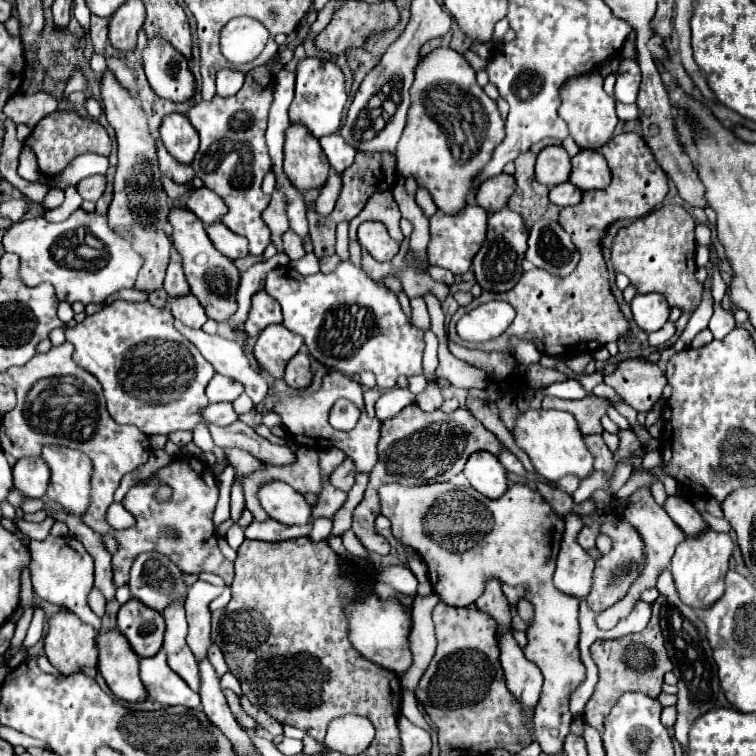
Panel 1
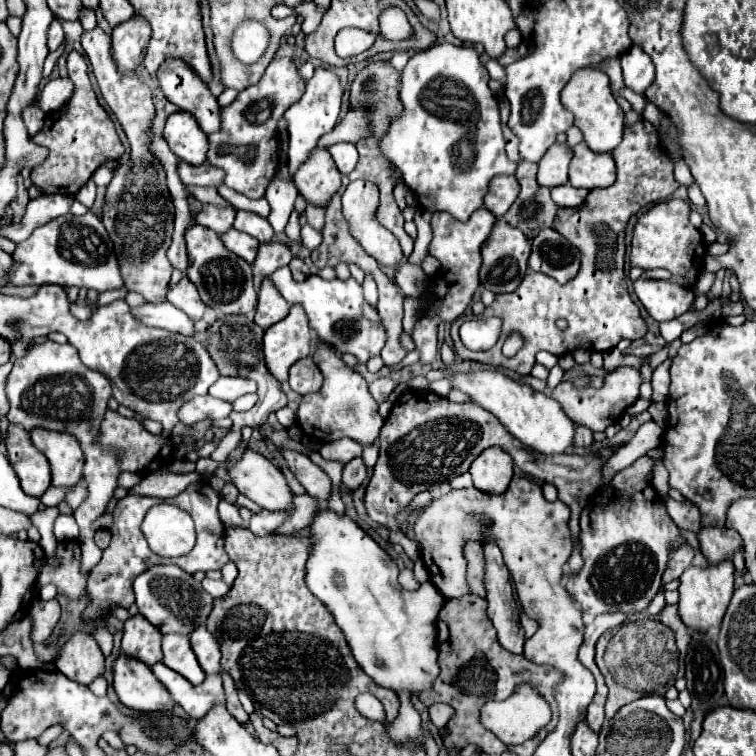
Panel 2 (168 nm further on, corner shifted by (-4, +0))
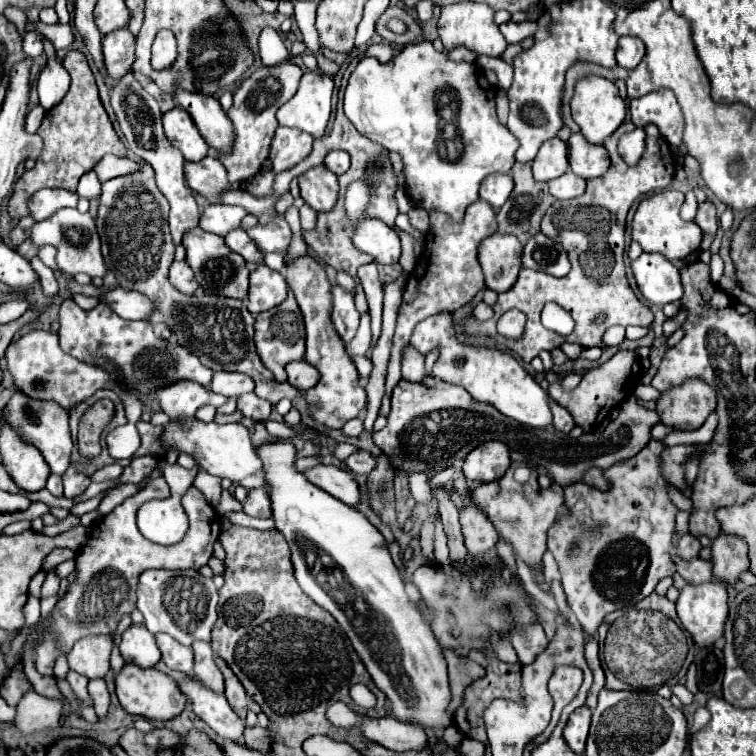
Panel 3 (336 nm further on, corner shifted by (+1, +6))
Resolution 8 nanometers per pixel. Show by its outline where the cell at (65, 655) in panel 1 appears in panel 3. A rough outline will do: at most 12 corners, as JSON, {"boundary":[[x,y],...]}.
{"boundary":[[110,635],[78,639],[66,655],[72,671],[88,679],[110,669]]}

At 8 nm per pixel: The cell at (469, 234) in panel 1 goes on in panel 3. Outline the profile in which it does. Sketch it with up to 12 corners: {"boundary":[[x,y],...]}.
{"boundary":[[478,199],[460,223],[430,211],[398,311],[386,393],[416,323],[484,289],[478,245],[496,231]]}

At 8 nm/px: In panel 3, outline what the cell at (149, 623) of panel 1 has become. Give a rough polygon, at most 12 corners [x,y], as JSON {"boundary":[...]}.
{"boundary":[[132,623],[120,639],[126,663],[154,667],[160,649],[154,635]]}

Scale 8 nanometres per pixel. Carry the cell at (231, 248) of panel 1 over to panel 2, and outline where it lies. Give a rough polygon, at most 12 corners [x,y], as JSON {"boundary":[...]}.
{"boundary":[[229,229],[221,235],[229,251],[255,261],[259,241],[251,235]]}

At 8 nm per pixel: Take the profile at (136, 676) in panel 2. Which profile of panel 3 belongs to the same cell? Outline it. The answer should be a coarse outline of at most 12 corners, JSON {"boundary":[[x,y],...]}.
{"boundary":[[126,663],[116,695],[132,715],[168,721],[186,697],[156,669]]}

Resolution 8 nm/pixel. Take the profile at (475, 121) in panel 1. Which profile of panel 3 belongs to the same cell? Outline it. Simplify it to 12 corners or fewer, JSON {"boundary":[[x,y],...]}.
{"boundary":[[364,57],[344,113],[454,221],[516,137],[476,63]]}

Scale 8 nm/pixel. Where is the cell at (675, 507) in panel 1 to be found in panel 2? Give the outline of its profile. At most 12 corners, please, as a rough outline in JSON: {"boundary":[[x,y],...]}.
{"boundary":[[701,527],[709,563],[731,559],[743,539],[727,527]]}

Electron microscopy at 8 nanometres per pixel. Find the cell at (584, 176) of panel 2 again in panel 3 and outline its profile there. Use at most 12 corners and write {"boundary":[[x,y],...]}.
{"boundary":[[582,133],[568,139],[572,173],[602,177],[610,167],[604,145]]}

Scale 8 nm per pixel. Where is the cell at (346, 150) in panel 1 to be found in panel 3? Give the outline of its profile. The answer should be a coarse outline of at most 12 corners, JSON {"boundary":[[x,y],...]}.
{"boundary":[[340,149],[324,159],[332,173],[342,175],[350,167],[350,155]]}

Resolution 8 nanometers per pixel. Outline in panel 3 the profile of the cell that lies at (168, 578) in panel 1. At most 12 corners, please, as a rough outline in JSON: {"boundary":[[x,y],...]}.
{"boundary":[[146,569],[150,633],[210,641],[218,591],[194,569]]}

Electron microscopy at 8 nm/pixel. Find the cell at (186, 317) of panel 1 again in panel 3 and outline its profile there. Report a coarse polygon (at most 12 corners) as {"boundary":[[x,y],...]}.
{"boundary":[[174,261],[170,283],[194,295],[198,283],[186,261]]}

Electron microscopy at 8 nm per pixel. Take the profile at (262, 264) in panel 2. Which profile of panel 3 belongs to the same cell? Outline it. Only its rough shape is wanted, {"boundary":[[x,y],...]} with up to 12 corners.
{"boundary":[[286,219],[248,229],[262,253],[286,251],[292,231]]}

